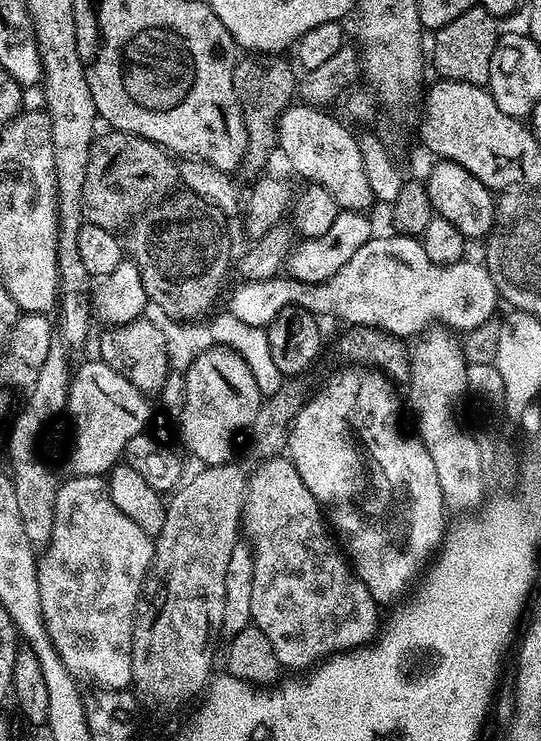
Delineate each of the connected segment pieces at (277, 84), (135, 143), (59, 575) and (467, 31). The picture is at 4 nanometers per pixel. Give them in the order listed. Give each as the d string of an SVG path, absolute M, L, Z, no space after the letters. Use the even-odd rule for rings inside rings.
M244 54L236 62L234 90L244 111L249 151L253 157L264 156L277 147L276 123L298 96L298 72L293 61L286 57L284 54Z
M112 130L107 134L109 136L99 137L88 161L86 220L94 226L102 226L102 230L120 234L127 224L135 225L143 212L166 199L182 179L177 161L159 144L129 132Z
M72 476L68 478L68 481L61 483L57 490L57 504L54 506L54 526L52 540L46 545L45 552L46 558L39 563L38 572L38 590L40 591L40 597L42 598L42 614L44 615L44 621L46 622L46 630L50 634L50 638L54 642L54 646L58 650L58 654L62 658L62 662L66 662L66 670L70 670L70 674L75 676L77 681L85 682L89 680L92 684L97 684L100 690L124 690L133 683L132 678L132 645L134 643L134 637L132 637L132 615L136 612L136 603L139 602L140 596L142 600L142 593L144 592L144 581L148 579L148 573L152 566L152 554L154 551L154 540L146 534L146 530L140 529L134 522L130 522L130 518L126 518L126 514L122 514L122 510L118 510L118 506L114 506L114 502L110 498L108 493L108 485L101 477L98 476Z
M479 6L466 10L466 14L461 14L458 18L454 18L454 22L450 22L446 26L435 29L436 36L430 40L430 64L440 71L439 75L445 80L457 80L458 82L466 82L467 84L487 85L490 78L490 58L494 58L494 46L498 42L502 31L501 21L497 17L492 16L486 9Z

